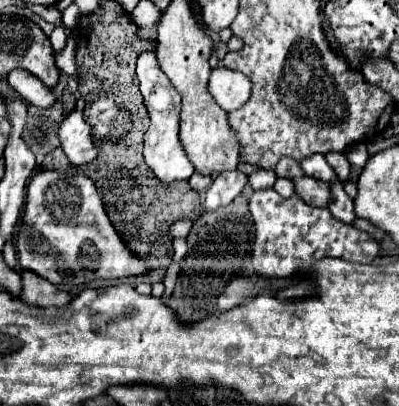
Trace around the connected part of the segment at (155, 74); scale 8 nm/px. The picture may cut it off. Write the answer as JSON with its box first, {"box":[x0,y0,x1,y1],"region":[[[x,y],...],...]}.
{"box":[136,51,194,183],"region":[[[146,51],[138,57],[136,67],[138,79],[140,79],[140,91],[144,95],[144,105],[150,115],[150,127],[144,135],[144,161],[154,171],[154,175],[162,183],[172,183],[180,179],[190,179],[194,173],[194,167],[190,167],[186,153],[182,151],[182,143],[178,139],[178,115],[180,115],[180,95],[174,89],[174,85],[162,75],[162,69],[158,67],[154,51]]]}

